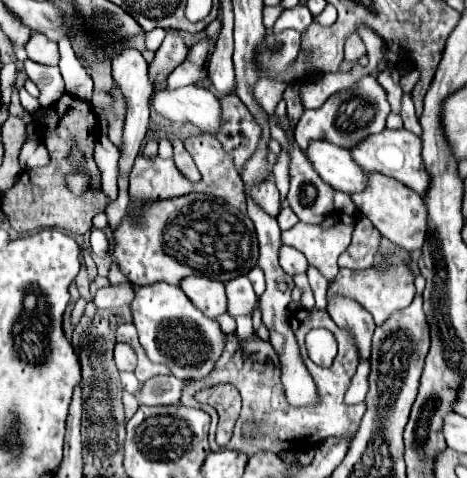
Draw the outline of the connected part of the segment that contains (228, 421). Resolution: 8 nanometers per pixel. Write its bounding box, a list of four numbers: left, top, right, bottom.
[195,384,241,446]

